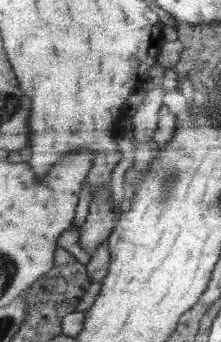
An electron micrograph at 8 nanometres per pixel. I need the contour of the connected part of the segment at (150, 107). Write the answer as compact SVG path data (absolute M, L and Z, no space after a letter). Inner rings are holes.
M160 78L150 80L153 87L146 93L143 103L133 117L134 138L138 142L153 142L153 136L158 128L160 110L163 106L164 88Z

